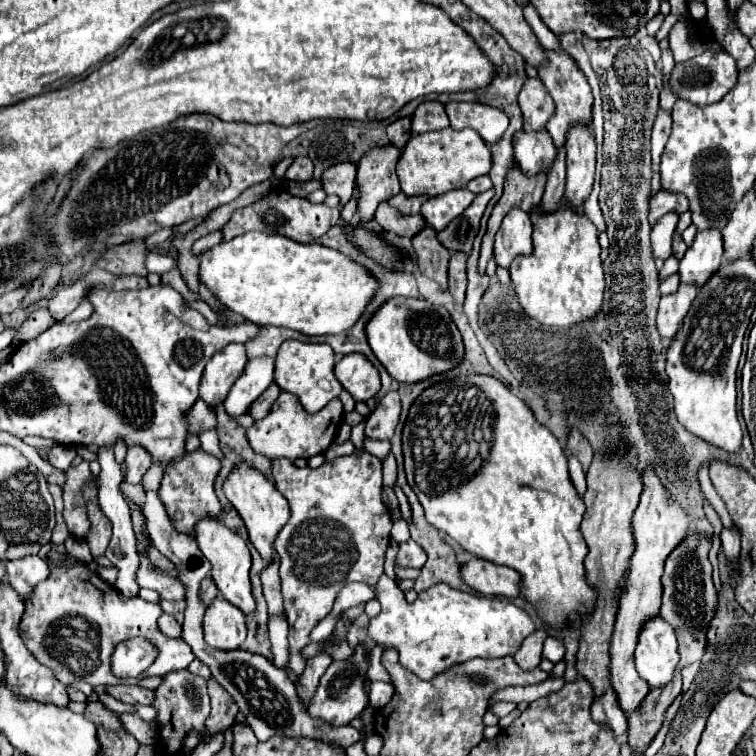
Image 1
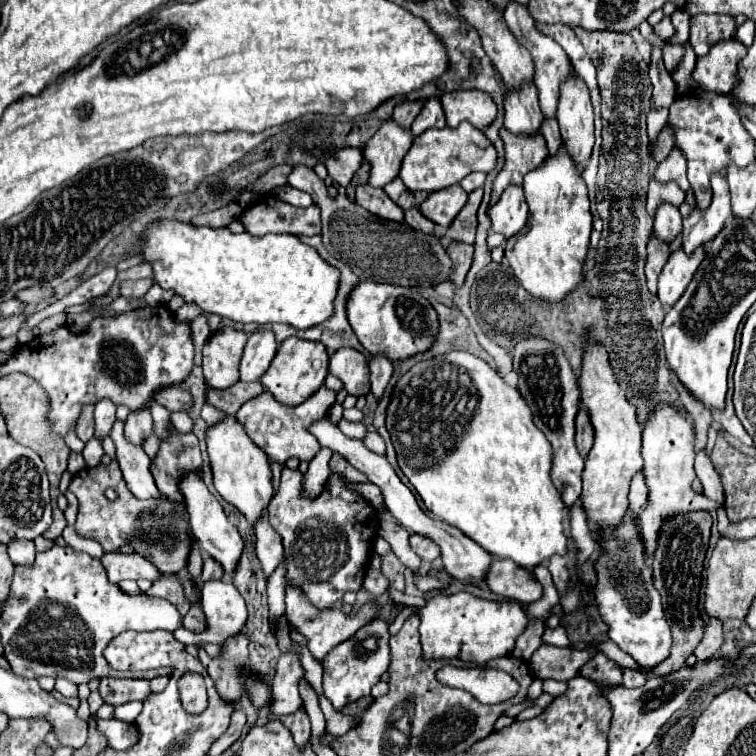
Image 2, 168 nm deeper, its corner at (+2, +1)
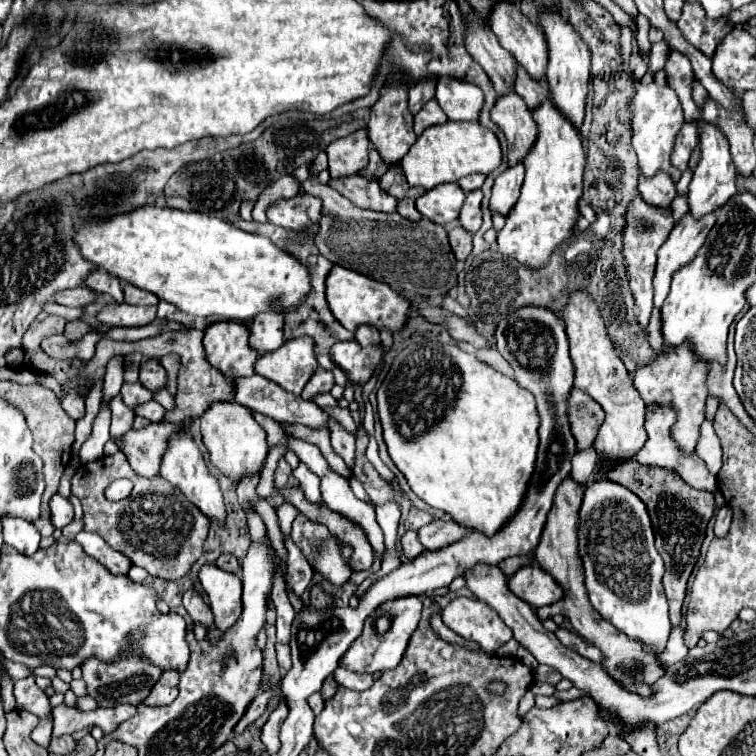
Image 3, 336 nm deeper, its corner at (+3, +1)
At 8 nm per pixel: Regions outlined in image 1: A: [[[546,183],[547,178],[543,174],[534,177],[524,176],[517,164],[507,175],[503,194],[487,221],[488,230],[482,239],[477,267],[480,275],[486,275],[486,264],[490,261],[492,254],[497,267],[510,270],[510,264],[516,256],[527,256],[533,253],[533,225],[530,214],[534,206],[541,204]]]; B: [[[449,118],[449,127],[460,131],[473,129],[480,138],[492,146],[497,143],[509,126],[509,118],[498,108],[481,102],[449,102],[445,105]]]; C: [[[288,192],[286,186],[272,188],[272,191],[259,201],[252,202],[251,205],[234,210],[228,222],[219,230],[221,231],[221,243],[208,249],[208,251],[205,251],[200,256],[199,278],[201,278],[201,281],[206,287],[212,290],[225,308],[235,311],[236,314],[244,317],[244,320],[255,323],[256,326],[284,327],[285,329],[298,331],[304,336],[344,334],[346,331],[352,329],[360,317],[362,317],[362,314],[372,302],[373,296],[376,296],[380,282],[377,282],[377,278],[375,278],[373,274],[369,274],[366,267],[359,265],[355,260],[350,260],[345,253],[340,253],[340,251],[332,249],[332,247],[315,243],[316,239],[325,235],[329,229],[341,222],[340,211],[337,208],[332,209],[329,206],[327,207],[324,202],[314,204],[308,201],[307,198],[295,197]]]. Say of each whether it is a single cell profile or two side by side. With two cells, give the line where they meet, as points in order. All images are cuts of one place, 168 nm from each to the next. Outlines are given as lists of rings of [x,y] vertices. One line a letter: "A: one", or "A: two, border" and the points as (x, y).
A: two, border (529, 214), (518, 207), (513, 207), (503, 217), (492, 242), (493, 253)
B: one
C: two, border (221, 242), (252, 230), (283, 234), (298, 242), (314, 242)

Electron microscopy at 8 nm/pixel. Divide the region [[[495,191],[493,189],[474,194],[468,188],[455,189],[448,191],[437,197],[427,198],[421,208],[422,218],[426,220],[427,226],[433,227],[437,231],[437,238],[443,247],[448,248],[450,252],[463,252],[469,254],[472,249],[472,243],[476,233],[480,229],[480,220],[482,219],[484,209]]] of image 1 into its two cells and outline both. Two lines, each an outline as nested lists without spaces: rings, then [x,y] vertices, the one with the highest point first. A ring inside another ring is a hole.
[[[468,188],[448,191],[437,197],[427,198],[420,213],[427,226],[433,227],[437,232],[443,231],[455,217],[461,215],[474,202],[475,197],[476,194]]]
[[[490,189],[476,194],[474,202],[461,215],[455,217],[443,231],[437,232],[439,243],[443,244],[443,247],[448,248],[450,252],[469,254],[476,233],[480,229],[480,220],[484,209],[494,197],[494,192],[493,189]]]

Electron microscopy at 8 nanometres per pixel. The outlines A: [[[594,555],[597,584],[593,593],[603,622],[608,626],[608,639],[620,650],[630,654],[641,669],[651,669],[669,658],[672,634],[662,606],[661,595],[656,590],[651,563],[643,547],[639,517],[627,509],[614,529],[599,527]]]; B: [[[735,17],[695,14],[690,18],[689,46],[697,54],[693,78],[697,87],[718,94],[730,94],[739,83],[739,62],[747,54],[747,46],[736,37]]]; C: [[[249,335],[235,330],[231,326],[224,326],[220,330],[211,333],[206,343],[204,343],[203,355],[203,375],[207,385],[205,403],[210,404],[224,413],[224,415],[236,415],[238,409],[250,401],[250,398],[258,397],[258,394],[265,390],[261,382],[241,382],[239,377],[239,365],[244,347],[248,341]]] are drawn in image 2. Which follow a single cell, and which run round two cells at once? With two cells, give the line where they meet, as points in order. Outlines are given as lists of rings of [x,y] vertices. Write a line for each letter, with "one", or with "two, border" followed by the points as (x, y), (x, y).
A: one
B: two, border (735, 36), (722, 38), (704, 55), (697, 57)
C: two, border (239, 381), (221, 389), (207, 386)

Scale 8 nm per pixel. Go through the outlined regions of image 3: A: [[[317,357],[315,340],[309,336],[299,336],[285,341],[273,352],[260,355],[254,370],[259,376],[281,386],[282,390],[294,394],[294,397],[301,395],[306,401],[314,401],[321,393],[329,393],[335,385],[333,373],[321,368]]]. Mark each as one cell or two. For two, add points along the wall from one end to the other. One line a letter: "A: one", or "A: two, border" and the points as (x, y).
A: two, border (319, 367), (310, 375), (301, 390), (301, 394)

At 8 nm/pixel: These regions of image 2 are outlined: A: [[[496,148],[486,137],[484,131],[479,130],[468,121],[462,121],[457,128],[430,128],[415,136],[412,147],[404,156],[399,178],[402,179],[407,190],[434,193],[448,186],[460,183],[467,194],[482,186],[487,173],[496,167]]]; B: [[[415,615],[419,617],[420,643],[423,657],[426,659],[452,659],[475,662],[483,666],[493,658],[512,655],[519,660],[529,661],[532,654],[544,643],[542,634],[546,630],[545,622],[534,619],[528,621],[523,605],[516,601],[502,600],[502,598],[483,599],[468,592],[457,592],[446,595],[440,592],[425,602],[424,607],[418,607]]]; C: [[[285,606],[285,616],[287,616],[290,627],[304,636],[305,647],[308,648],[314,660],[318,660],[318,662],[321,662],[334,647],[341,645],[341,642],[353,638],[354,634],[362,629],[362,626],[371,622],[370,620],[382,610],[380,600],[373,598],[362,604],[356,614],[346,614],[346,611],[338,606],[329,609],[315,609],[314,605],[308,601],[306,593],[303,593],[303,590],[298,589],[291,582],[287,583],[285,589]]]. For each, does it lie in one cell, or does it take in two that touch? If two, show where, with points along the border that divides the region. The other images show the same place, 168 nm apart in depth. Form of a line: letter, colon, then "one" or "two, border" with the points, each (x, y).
A: two, border (486, 173), (473, 172), (466, 175), (459, 182)
B: two, border (529, 621), (525, 629), (515, 639), (511, 654)
C: one

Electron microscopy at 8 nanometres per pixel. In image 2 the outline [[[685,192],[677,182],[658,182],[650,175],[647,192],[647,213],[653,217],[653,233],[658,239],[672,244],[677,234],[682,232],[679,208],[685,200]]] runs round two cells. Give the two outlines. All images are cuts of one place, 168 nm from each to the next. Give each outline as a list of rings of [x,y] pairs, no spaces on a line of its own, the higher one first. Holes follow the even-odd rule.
[[[650,175],[649,186],[647,192],[647,213],[654,217],[655,208],[658,208],[659,204],[668,202],[674,206],[680,207],[685,200],[685,192],[681,186],[677,185],[677,182],[658,182],[658,180]]]
[[[668,202],[659,204],[655,208],[653,217],[653,233],[658,239],[672,244],[677,234],[682,232],[682,220],[679,208]]]

